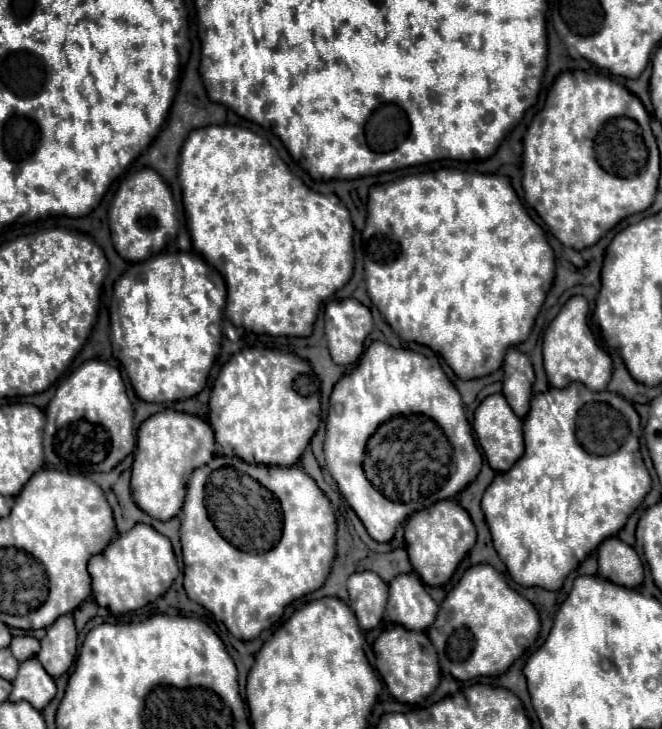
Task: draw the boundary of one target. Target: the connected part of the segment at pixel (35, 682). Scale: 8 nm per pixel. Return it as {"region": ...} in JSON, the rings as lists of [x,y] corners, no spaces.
{"region":[[[29,658],[21,662],[19,674],[13,680],[13,690],[9,694],[11,702],[29,702],[33,708],[43,710],[51,698],[55,696],[55,680],[41,668],[41,662],[37,658]]]}

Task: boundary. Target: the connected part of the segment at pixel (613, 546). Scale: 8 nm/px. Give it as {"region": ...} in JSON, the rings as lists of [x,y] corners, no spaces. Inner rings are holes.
{"region":[[[617,536],[601,542],[597,548],[597,558],[601,578],[625,588],[637,588],[643,582],[643,564],[637,552]]]}

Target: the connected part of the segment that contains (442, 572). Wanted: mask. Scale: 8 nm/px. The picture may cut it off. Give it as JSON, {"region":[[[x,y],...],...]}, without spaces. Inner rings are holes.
{"region":[[[441,500],[427,510],[415,512],[405,524],[405,548],[413,570],[427,586],[443,586],[453,576],[459,562],[475,544],[475,526],[469,514],[455,500]]]}

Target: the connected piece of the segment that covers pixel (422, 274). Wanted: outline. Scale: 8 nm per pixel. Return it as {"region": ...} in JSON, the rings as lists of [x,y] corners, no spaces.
{"region":[[[442,168],[434,172],[427,172],[427,174],[419,174],[419,176],[406,176],[395,182],[389,182],[389,184],[373,186],[369,192],[367,212],[369,212],[367,226],[364,226],[363,230],[359,232],[363,237],[365,252],[367,252],[367,261],[364,264],[367,294],[369,294],[371,302],[379,308],[383,318],[389,322],[389,326],[403,340],[411,340],[411,342],[429,346],[433,352],[441,354],[445,358],[445,362],[451,366],[451,370],[455,372],[455,376],[461,380],[481,378],[481,376],[487,376],[487,374],[499,370],[503,364],[505,350],[509,346],[517,346],[527,340],[527,336],[535,324],[535,316],[539,314],[545,294],[549,292],[549,288],[553,284],[553,276],[555,276],[555,258],[553,258],[551,246],[547,244],[545,232],[541,230],[539,224],[533,222],[533,218],[523,208],[510,179],[497,174],[483,174],[452,168]]]}

